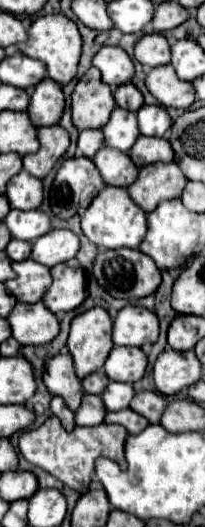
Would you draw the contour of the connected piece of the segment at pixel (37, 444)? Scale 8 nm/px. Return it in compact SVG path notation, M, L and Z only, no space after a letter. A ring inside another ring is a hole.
M49 417L41 427L29 429L21 433L19 437L19 451L21 455L31 463L41 467L43 471L57 477L67 487L75 489L77 493L87 491L93 465L97 457L107 457L119 463L119 467L127 467L123 457L123 439L127 437L127 431L123 431L121 425L95 425L95 427L75 427L73 431L65 431L57 417Z

